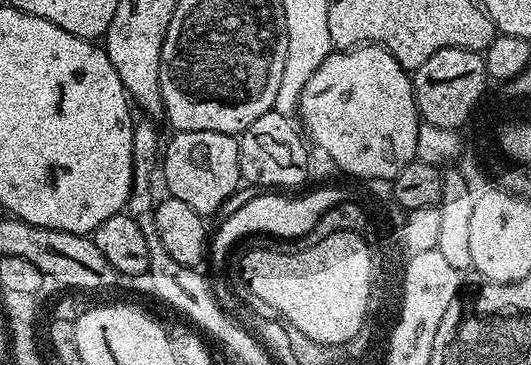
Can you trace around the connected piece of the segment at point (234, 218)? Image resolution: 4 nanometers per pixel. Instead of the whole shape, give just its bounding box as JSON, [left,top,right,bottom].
[208,187,346,266]

